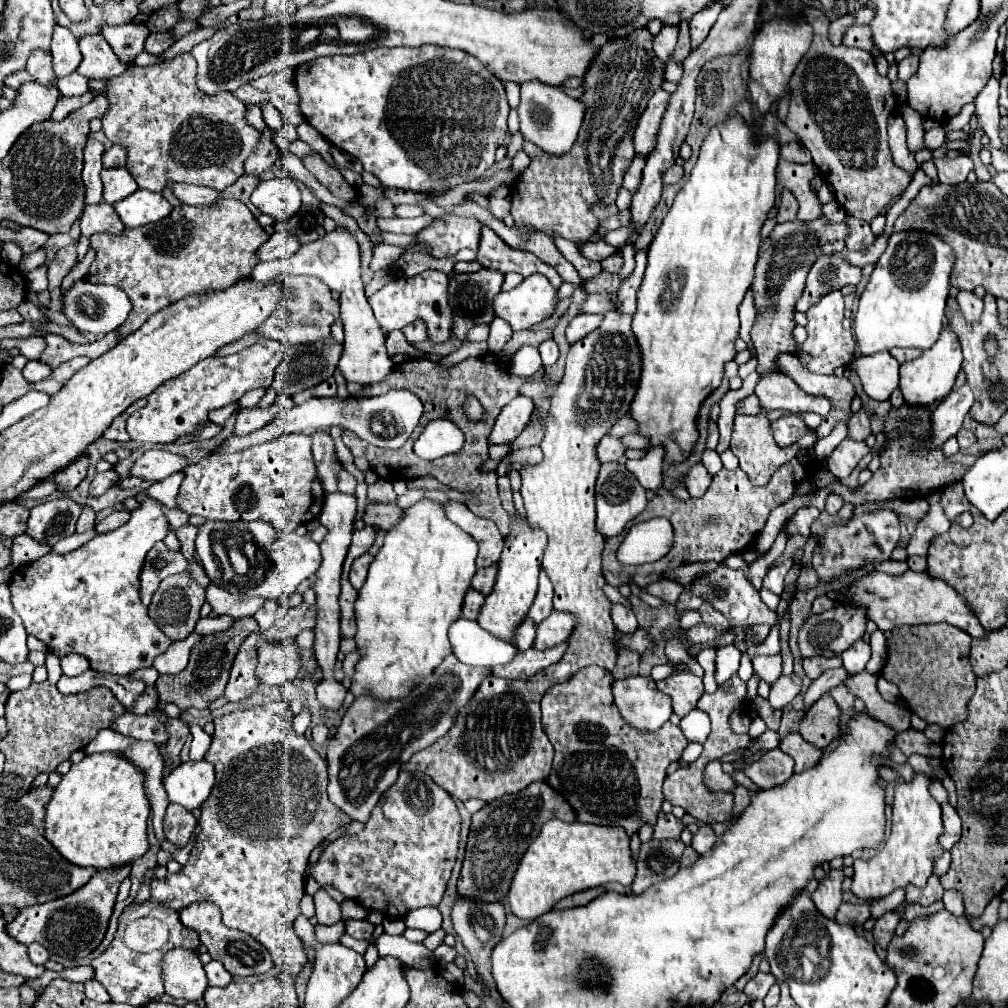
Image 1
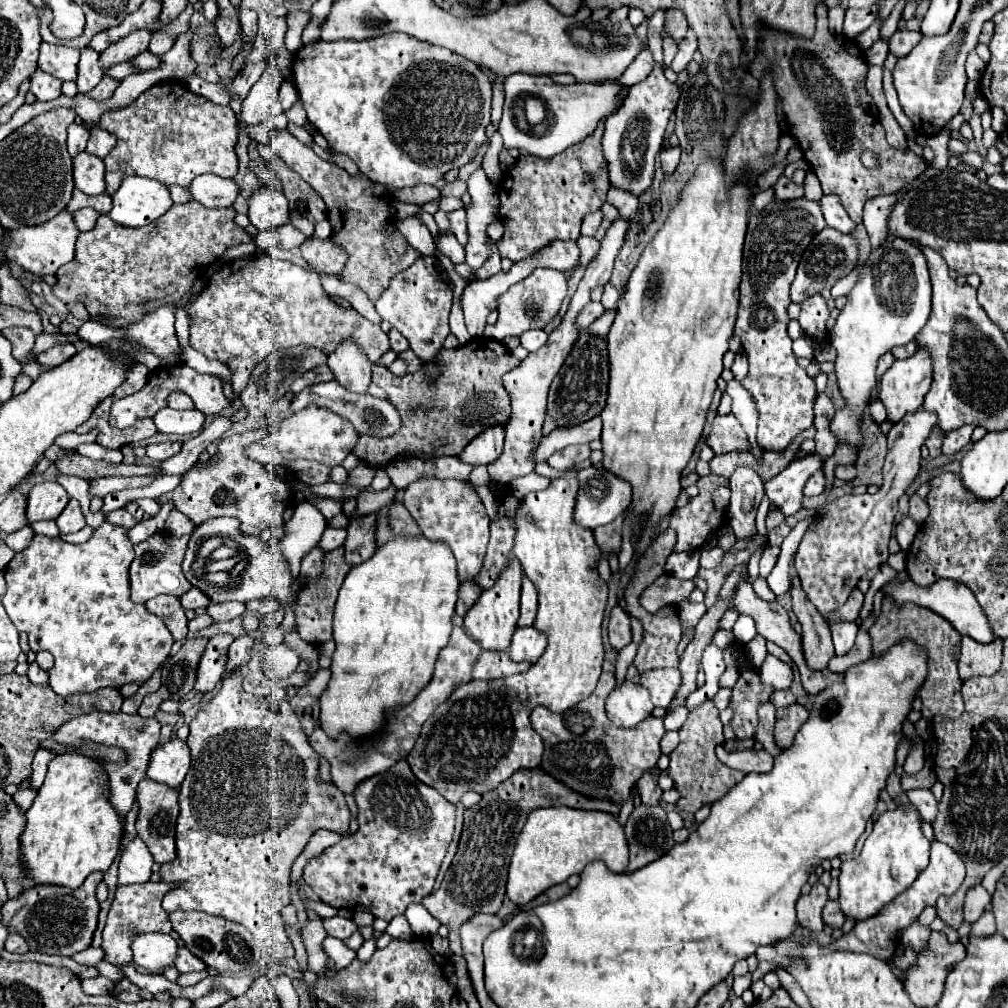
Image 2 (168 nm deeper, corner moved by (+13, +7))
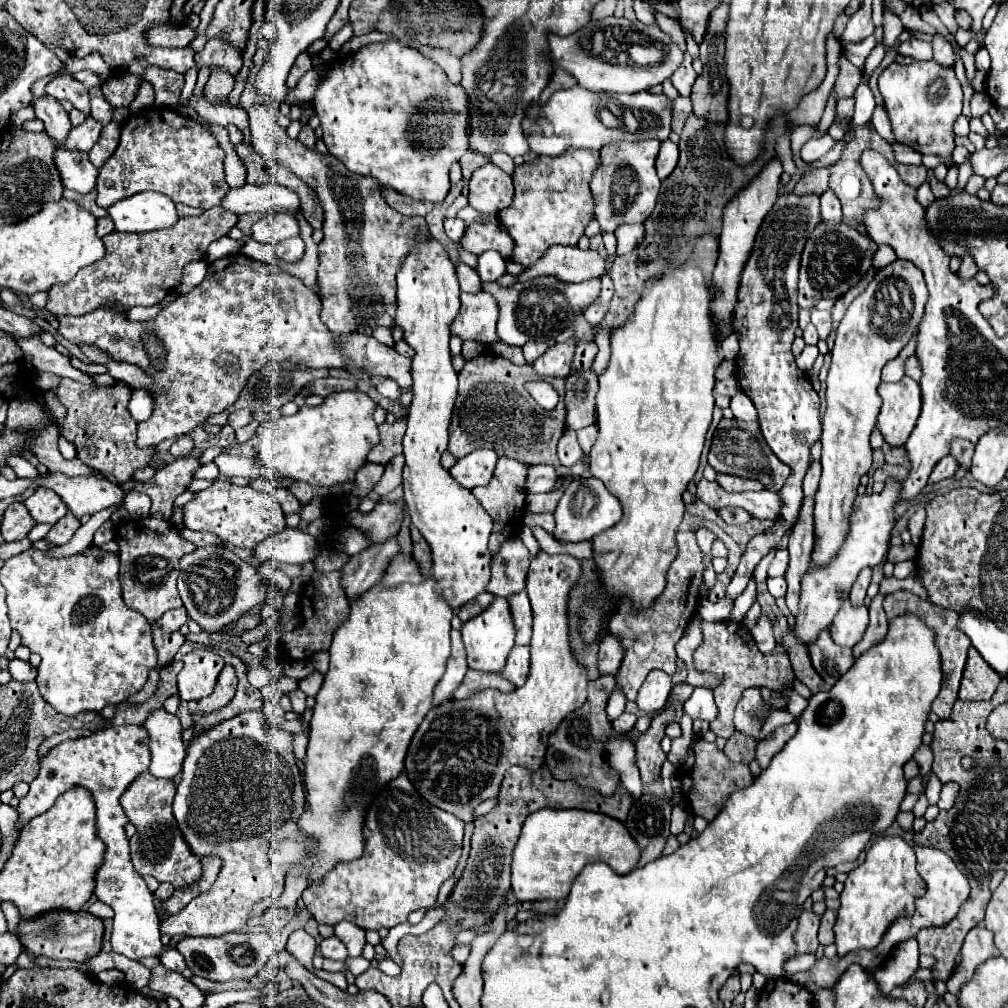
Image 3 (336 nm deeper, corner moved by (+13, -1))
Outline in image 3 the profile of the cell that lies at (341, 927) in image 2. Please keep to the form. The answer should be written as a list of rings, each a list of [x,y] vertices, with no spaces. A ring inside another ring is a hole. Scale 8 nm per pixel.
[[[338,937],[322,939],[322,943],[320,943],[320,953],[322,953],[324,959],[332,959],[332,961],[346,961],[346,959],[348,959],[346,945],[344,945]]]

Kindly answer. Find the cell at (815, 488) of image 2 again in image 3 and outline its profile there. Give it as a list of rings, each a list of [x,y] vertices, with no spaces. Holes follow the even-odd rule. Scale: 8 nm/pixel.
[[[814,461],[804,477],[804,495],[806,497],[814,497],[816,489],[818,489],[818,481],[820,481],[820,461]]]

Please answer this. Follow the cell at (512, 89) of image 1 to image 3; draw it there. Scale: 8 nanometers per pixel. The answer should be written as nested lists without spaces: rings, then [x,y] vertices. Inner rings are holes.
[[[488,163],[472,173],[470,179],[470,205],[482,213],[500,213],[512,201],[514,185],[510,175],[506,175],[494,163]]]

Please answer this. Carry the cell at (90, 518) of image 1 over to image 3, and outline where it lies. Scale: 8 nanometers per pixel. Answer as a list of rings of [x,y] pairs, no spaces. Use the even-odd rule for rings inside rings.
[[[68,513],[68,515],[64,515],[50,531],[48,531],[48,535],[44,537],[44,541],[48,541],[48,545],[52,545],[52,547],[56,547],[56,545],[64,545],[64,543],[68,543],[70,539],[72,539],[72,535],[74,535],[74,531],[80,527],[80,521],[72,515],[72,513]]]

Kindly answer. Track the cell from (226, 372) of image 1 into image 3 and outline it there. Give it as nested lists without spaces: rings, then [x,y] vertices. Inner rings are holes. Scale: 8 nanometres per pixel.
[[[239,409],[232,412],[228,417],[228,424],[234,429],[244,427],[253,420],[252,411],[249,409]]]

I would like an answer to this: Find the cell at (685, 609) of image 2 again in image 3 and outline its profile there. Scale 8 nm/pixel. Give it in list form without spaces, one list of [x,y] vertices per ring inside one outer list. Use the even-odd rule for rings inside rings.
[[[716,621],[716,623],[702,623],[704,629],[704,643],[694,651],[694,669],[698,673],[712,673],[720,679],[720,683],[712,689],[716,705],[718,705],[718,719],[712,721],[710,731],[714,731],[716,737],[728,739],[734,733],[734,707],[742,695],[744,689],[748,687],[758,687],[758,689],[780,689],[784,681],[790,681],[794,677],[794,671],[790,667],[788,653],[784,645],[776,645],[776,649],[770,655],[764,655],[758,651],[752,633],[742,625],[734,621]]]

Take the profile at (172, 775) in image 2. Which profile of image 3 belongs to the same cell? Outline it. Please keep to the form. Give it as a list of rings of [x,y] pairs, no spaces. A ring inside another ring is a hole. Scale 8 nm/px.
[[[160,707],[150,713],[150,719],[146,719],[142,727],[148,733],[150,773],[154,777],[172,779],[176,773],[180,773],[186,757],[180,719]]]

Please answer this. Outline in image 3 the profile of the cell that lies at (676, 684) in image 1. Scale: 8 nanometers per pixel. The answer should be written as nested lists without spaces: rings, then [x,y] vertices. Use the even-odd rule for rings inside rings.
[[[650,671],[644,685],[638,691],[636,705],[644,713],[654,713],[666,705],[670,691],[672,691],[672,677],[662,671]]]

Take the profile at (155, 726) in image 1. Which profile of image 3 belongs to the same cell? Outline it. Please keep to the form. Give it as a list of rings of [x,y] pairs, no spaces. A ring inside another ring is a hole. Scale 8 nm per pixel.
[[[122,725],[122,727],[108,727],[96,731],[88,737],[80,737],[74,741],[64,741],[54,747],[46,757],[40,759],[40,775],[30,783],[30,793],[20,799],[18,805],[18,823],[16,831],[36,815],[48,811],[54,805],[54,797],[62,795],[74,787],[82,787],[92,793],[92,801],[96,807],[96,829],[98,837],[106,845],[104,861],[96,873],[96,887],[94,895],[98,901],[106,903],[114,911],[114,929],[112,929],[112,951],[126,955],[128,959],[144,959],[156,957],[158,951],[164,947],[160,941],[160,917],[154,907],[152,893],[146,889],[144,879],[134,871],[130,861],[130,847],[128,837],[124,833],[124,825],[128,817],[120,807],[120,795],[126,787],[150,765],[150,751],[148,751],[148,735],[138,725]]]

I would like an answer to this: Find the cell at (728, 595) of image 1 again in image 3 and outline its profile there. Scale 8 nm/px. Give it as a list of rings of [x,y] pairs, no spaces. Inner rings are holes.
[[[788,633],[784,637],[784,647],[788,649],[788,657],[790,657],[790,663],[792,663],[792,669],[798,677],[798,681],[802,681],[812,693],[820,693],[820,691],[826,691],[828,685],[822,681],[822,677],[816,673],[816,669],[812,667],[812,661],[808,657],[808,649],[804,645],[800,645],[792,633]]]

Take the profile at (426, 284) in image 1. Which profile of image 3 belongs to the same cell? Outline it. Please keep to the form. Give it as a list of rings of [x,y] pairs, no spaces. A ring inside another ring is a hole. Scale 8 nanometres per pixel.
[[[418,235],[414,249],[406,255],[396,275],[396,281],[396,325],[404,329],[404,341],[416,351],[412,359],[414,399],[408,411],[408,429],[404,435],[404,501],[410,509],[412,523],[420,529],[432,549],[432,575],[436,579],[438,597],[444,597],[452,609],[460,609],[486,591],[492,561],[488,551],[492,517],[440,463],[440,457],[448,447],[448,425],[458,389],[458,377],[452,369],[448,349],[448,327],[460,309],[460,287],[454,263],[432,235]]]

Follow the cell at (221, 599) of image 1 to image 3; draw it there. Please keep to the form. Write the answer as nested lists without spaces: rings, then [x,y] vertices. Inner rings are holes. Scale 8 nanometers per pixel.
[[[184,607],[172,609],[172,611],[166,611],[156,623],[158,623],[158,627],[160,627],[164,633],[174,633],[174,631],[178,631],[184,623],[188,623],[188,613],[186,613]]]

